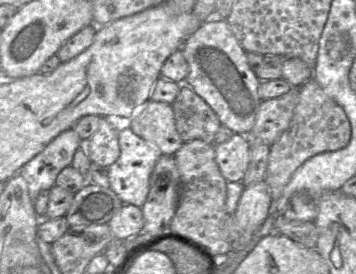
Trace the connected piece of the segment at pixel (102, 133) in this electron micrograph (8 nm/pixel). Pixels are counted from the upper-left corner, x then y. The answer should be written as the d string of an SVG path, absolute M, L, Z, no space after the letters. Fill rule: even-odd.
M101 117L97 131L88 140L83 140L92 163L107 169L117 161L120 155L118 131Z

